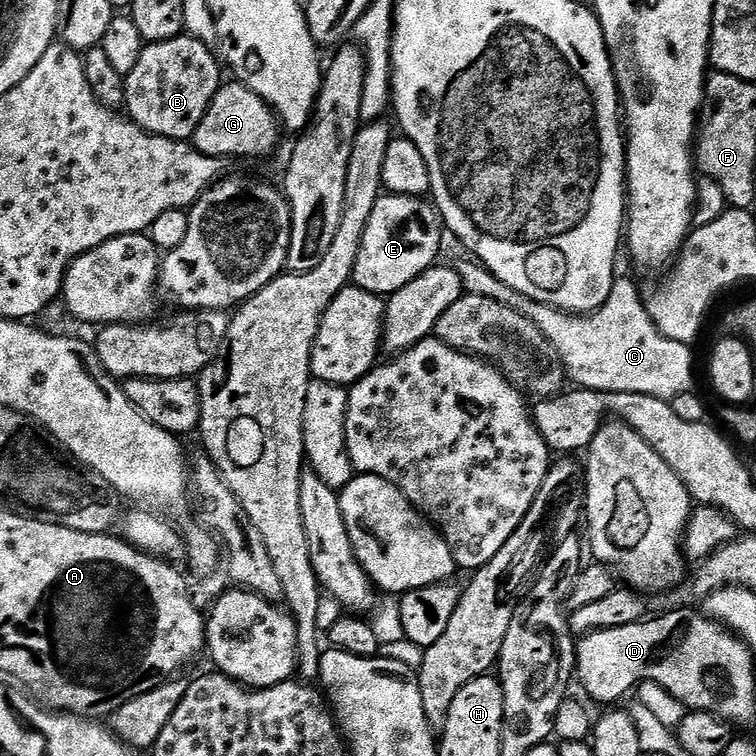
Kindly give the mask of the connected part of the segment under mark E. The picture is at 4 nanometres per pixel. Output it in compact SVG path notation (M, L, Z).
M395 194L381 195L374 206L374 214L370 214L370 222L366 222L366 234L362 234L362 246L358 250L358 262L354 262L351 283L381 298L393 296L398 290L402 290L402 286L414 282L418 274L422 274L437 263L439 256L436 255L440 252L440 232L442 233L440 213L427 199Z

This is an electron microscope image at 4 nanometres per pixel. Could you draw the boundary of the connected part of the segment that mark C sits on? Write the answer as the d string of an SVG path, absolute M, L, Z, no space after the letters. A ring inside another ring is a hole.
M468 260L455 261L452 266L462 278L465 293L491 298L534 322L552 345L565 377L573 385L594 392L640 393L667 401L693 389L691 347L661 335L630 279L618 276L610 298L598 311L577 314L538 303L506 286L484 265Z

